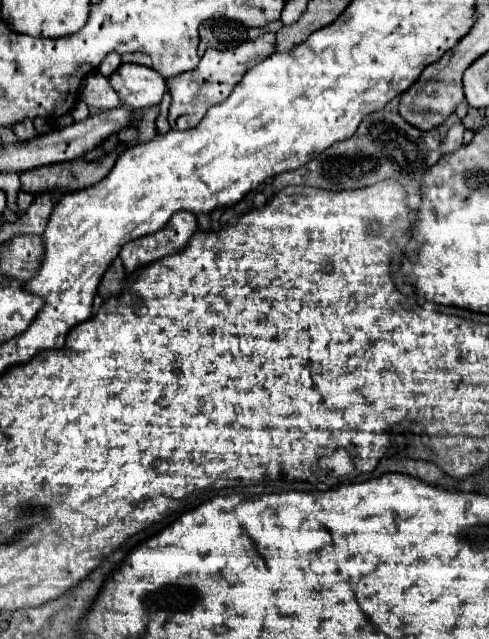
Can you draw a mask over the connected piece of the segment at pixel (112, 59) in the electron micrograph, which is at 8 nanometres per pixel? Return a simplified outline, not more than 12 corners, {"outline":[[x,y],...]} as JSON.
{"outline":[[107,54],[99,72],[109,78],[121,66],[117,54]]}

